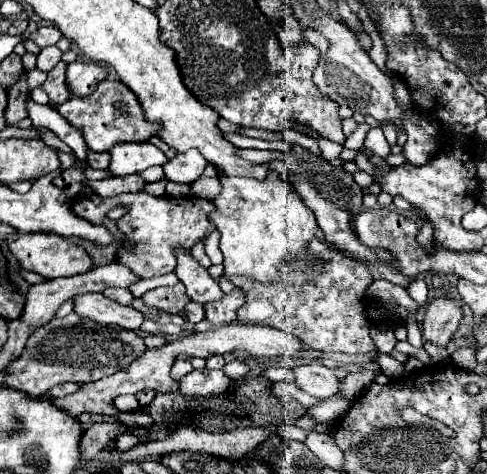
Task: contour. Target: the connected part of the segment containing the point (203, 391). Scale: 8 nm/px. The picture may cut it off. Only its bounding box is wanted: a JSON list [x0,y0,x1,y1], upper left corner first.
[180,369,230,395]

